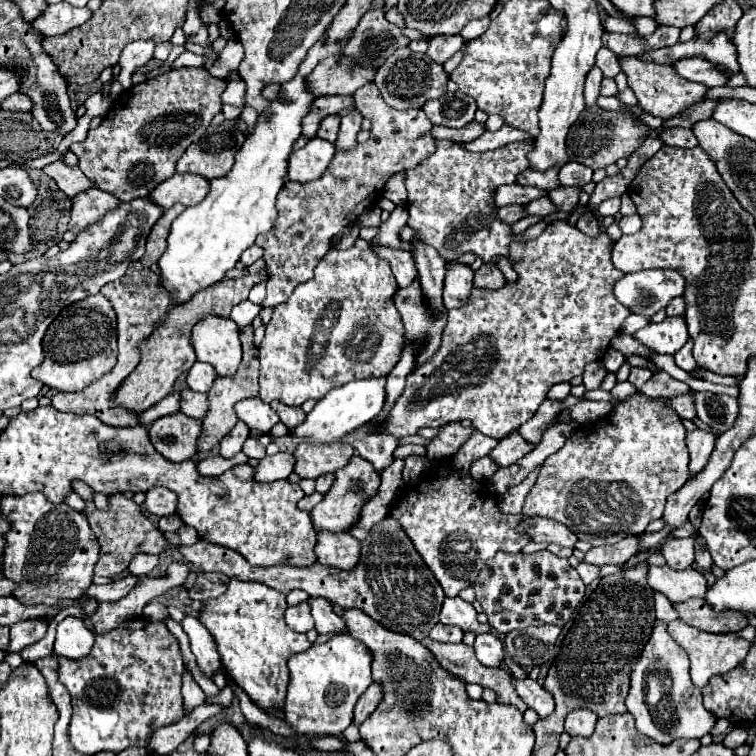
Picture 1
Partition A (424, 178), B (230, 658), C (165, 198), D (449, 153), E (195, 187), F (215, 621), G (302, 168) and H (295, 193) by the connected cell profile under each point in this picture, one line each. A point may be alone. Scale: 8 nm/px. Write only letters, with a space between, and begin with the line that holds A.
A D
B F
C E
G
H

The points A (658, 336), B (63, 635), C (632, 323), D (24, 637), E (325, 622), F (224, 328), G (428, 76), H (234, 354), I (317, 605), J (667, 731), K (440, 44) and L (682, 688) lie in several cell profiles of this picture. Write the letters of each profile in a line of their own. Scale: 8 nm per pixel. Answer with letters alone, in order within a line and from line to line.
A
B
C
D
E I
F H
G
J L
K

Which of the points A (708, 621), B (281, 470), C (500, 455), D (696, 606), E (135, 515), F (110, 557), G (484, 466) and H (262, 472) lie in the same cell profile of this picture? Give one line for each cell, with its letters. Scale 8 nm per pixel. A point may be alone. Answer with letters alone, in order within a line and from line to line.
A D
B H
C
E F
G

